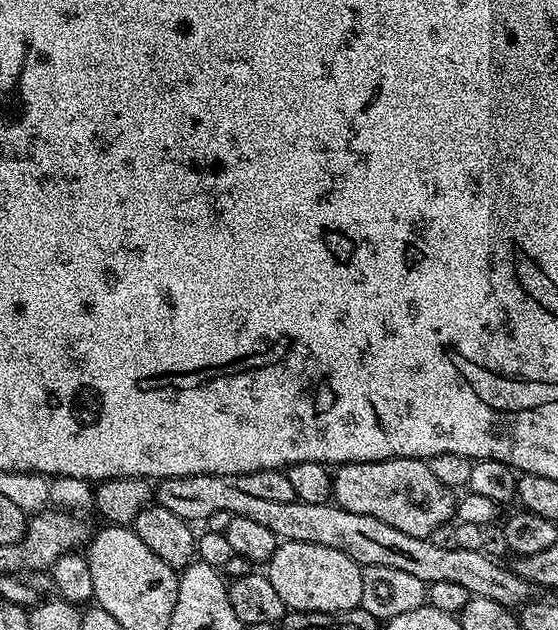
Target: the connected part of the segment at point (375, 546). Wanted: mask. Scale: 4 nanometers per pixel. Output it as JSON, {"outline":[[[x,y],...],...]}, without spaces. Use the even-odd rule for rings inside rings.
{"outline":[[[189,475],[159,479],[153,488],[153,498],[161,507],[187,521],[204,521],[212,517],[212,513],[248,517],[276,533],[279,541],[328,545],[328,549],[340,549],[340,553],[348,553],[348,557],[352,557],[352,561],[356,561],[361,568],[384,565],[384,569],[401,569],[412,577],[420,577],[420,581],[428,585],[436,581],[453,581],[456,585],[468,589],[472,597],[484,597],[511,609],[525,605],[532,599],[531,583],[524,581],[509,566],[503,565],[499,560],[489,559],[481,551],[459,547],[440,549],[432,545],[429,537],[408,537],[408,533],[400,533],[400,529],[392,529],[392,525],[376,521],[376,517],[352,513],[333,501],[320,505],[308,505],[308,501],[299,499],[287,502],[267,501],[252,497],[249,493],[240,493],[234,482],[224,475]]]}

